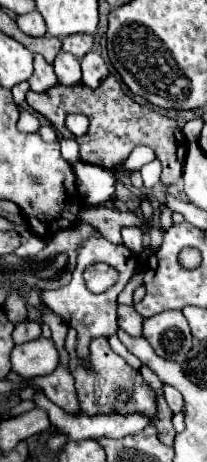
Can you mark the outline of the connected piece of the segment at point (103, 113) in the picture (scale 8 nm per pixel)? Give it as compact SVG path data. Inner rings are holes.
M109 74L107 80L95 90L87 88L81 82L75 86L57 84L47 92L29 90L27 92L27 104L33 110L37 110L39 114L43 114L63 138L75 138L65 128L65 114L71 114L71 112L73 114L85 114L91 120L91 128L85 136L77 138L77 144L79 144L79 156L87 164L95 164L95 166L103 166L107 170L121 172L123 162L127 160L129 152L139 144L147 144L157 152L157 158L163 162L161 182L165 186L175 184L183 174L183 162L185 162L187 148L185 148L185 136L179 130L177 120L159 114L151 106L137 104L133 98L129 98L123 92L121 84L117 82L117 78L113 74Z

